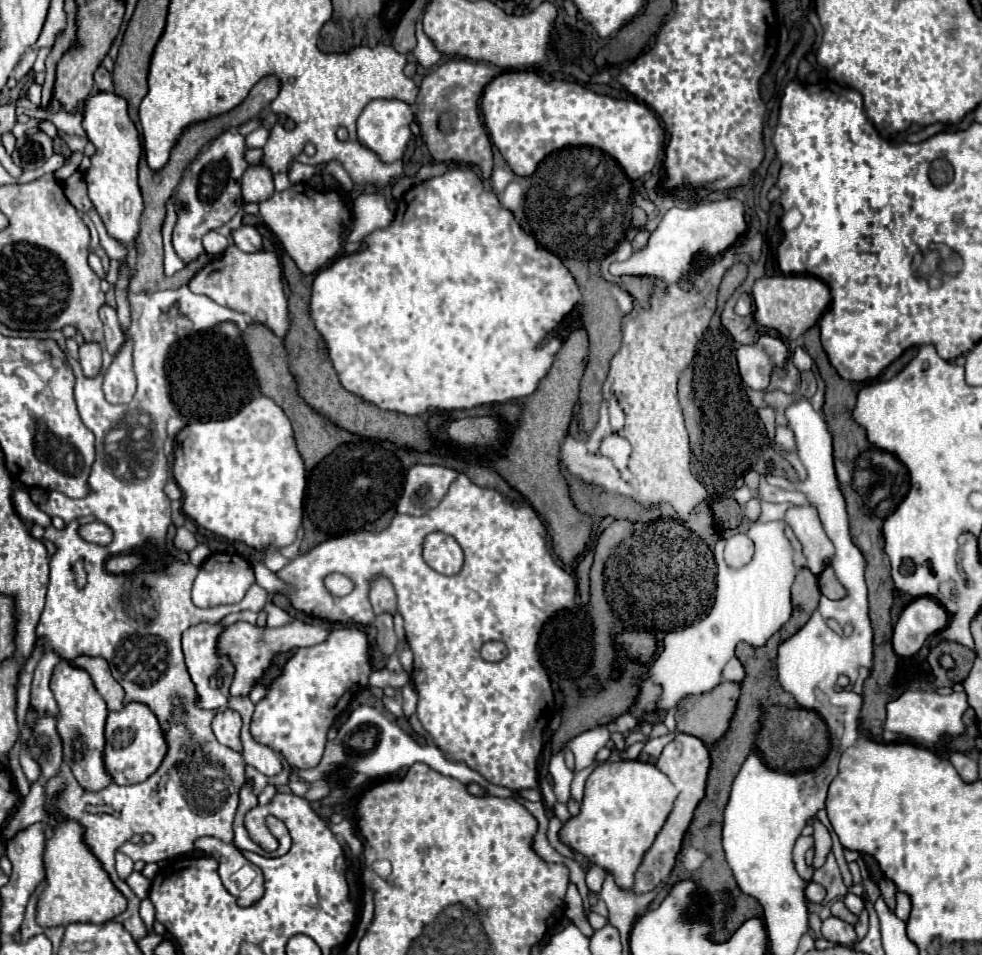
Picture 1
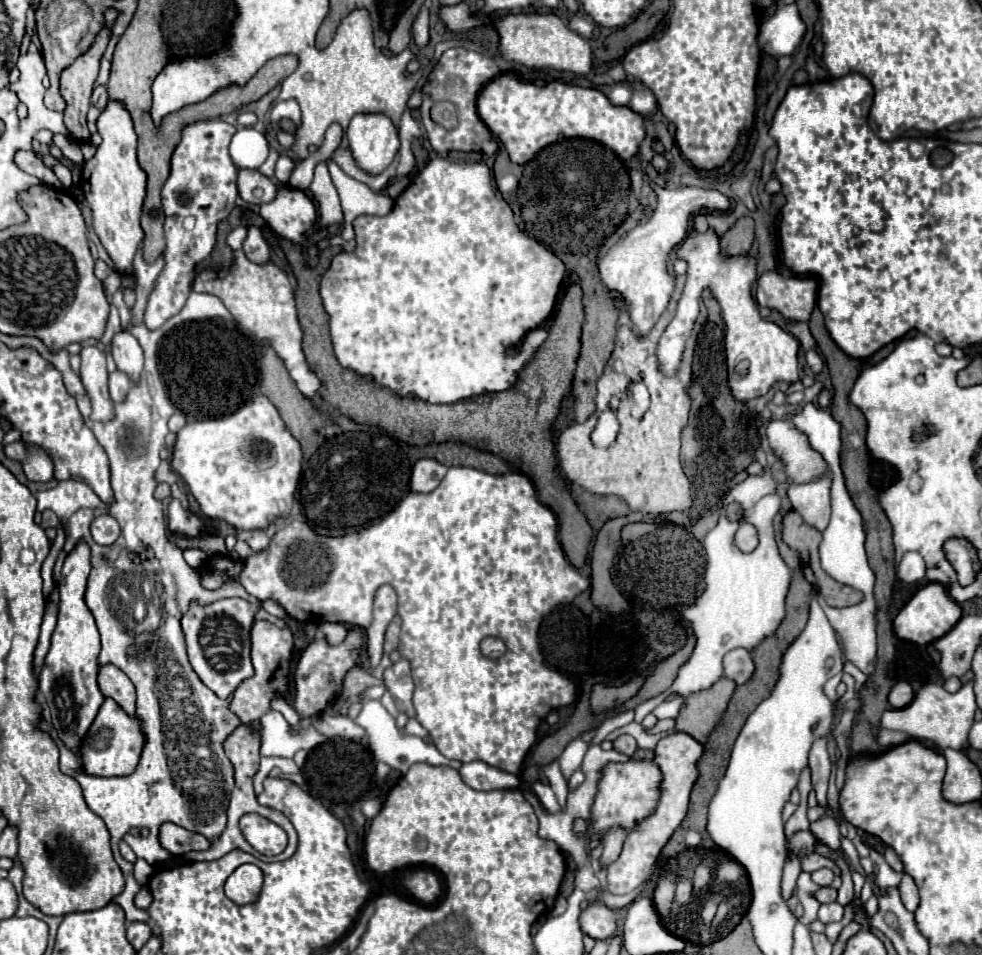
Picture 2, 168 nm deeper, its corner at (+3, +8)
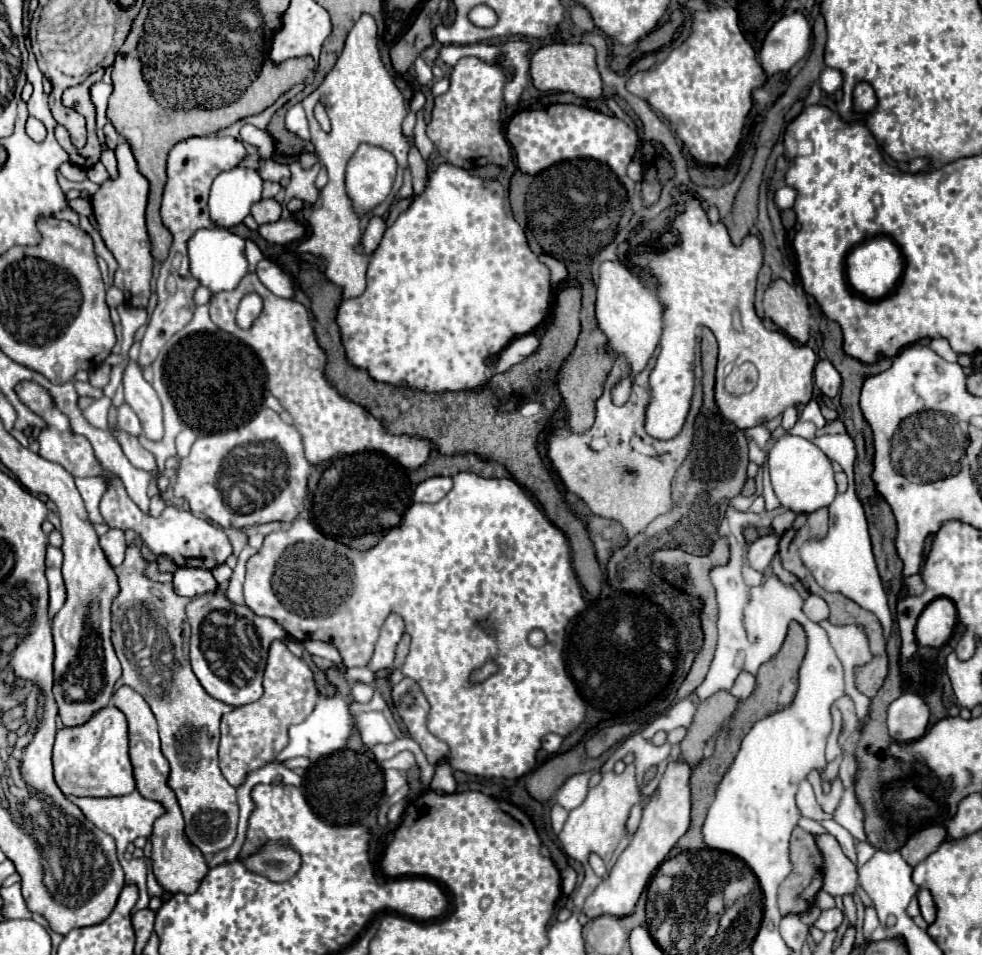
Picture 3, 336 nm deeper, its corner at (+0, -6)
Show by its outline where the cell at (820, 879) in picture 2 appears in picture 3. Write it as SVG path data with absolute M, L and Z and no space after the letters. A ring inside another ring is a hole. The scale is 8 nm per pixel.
M831 834L817 836L817 846L823 852L823 890L831 896L853 894L857 888L857 866L843 854L839 842Z

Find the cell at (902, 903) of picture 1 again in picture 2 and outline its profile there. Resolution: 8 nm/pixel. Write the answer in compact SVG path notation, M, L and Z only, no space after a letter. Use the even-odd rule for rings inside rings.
M908 874L902 876L898 890L900 890L900 898L902 898L904 908L906 908L908 912L914 912L914 910L918 908L918 888L916 888L914 880L912 880Z

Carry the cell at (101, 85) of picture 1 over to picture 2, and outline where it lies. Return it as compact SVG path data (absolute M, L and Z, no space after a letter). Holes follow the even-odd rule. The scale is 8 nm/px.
M96 86L94 92L92 92L92 104L94 104L98 110L102 110L102 108L106 106L106 102L108 102L106 86Z

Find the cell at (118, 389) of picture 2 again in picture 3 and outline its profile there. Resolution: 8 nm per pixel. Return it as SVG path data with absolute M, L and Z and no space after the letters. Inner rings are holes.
M123 404L121 408L119 408L119 430L123 430L123 432L127 432L127 434L131 434L131 436L141 436L141 422L139 422L139 418L137 418L137 414L127 406L127 404Z

